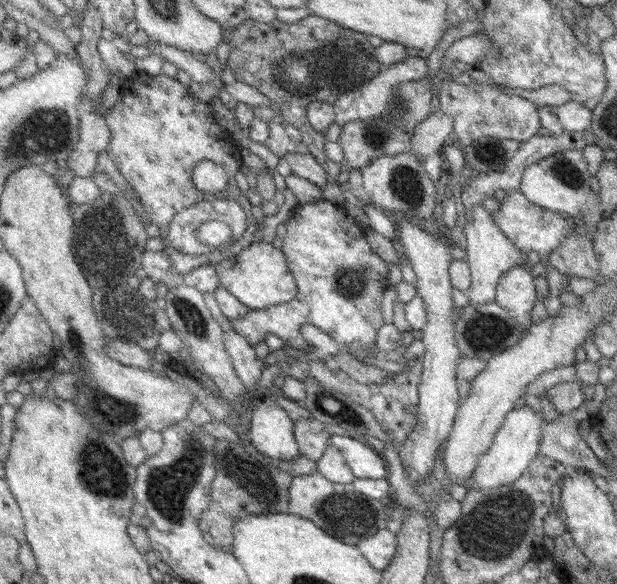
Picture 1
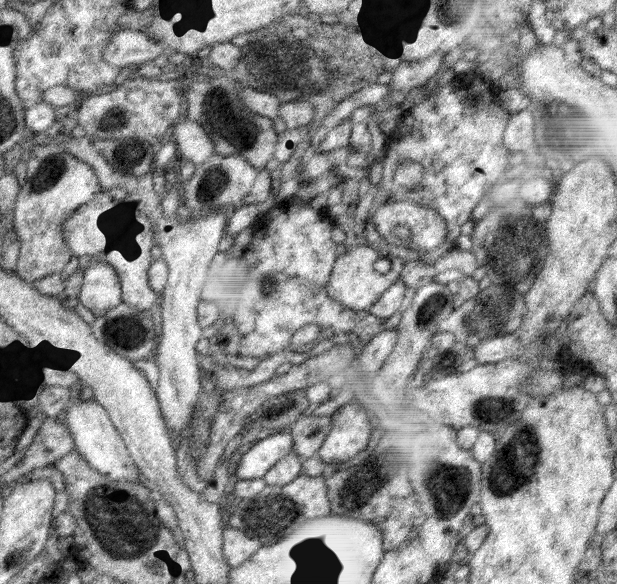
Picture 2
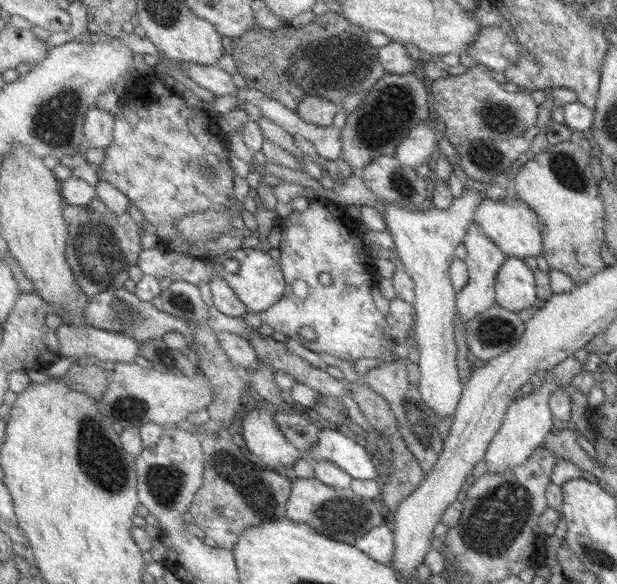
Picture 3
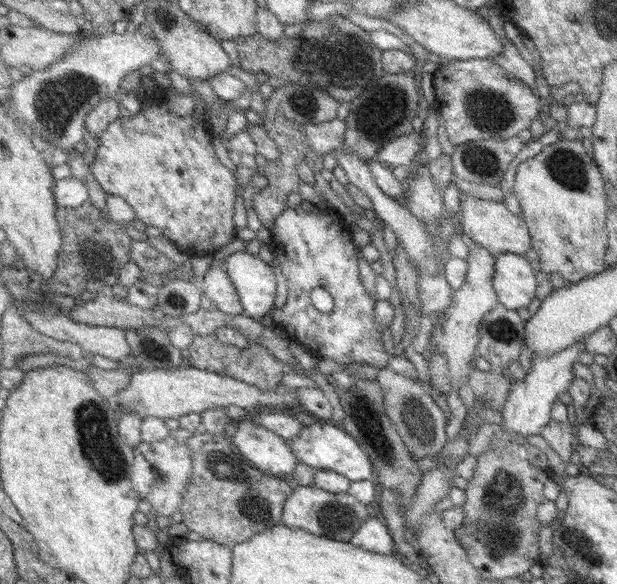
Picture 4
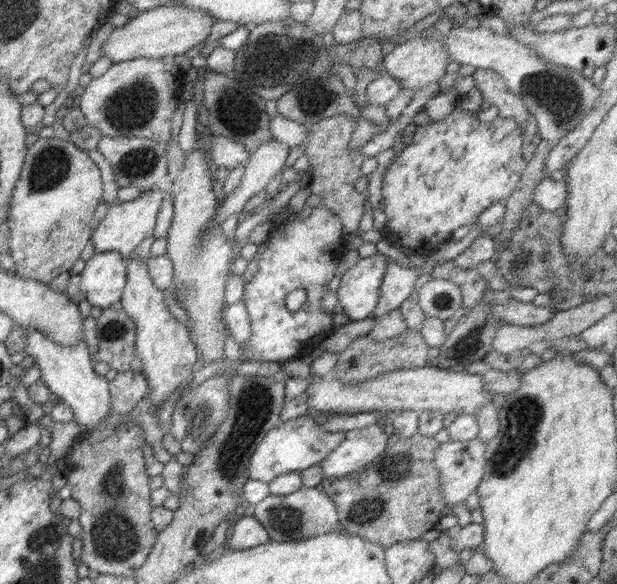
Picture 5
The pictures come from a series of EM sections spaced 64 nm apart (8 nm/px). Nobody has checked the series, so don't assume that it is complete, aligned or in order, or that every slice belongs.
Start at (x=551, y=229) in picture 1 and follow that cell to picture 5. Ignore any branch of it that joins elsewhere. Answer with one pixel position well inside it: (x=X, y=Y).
(x=127, y=225)

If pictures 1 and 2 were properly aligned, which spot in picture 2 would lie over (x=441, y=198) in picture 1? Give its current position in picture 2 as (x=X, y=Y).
(x=175, y=198)

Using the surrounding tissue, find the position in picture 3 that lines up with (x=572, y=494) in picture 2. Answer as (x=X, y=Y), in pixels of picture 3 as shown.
(x=44, y=494)

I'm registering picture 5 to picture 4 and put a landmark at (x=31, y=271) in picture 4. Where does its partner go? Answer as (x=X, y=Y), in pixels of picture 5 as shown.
(x=585, y=271)

